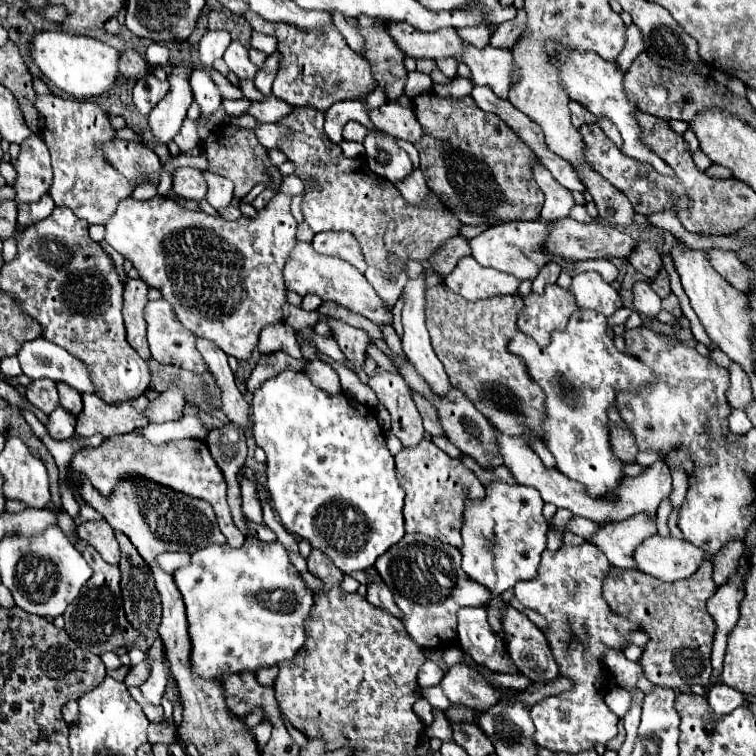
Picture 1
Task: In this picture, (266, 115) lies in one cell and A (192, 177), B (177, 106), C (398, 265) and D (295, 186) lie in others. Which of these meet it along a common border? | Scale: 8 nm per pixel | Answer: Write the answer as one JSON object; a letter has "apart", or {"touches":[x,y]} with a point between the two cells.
{"A":"apart","B":"apart","C":{"touches":[286,115]},"D":"apart"}

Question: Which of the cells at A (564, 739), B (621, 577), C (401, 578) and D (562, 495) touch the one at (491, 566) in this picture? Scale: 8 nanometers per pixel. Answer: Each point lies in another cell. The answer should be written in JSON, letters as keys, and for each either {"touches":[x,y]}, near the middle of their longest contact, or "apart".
{"A":{"touches":[539,562]},"B":"apart","C":{"touches":[473,578]},"D":{"touches":[532,488]}}

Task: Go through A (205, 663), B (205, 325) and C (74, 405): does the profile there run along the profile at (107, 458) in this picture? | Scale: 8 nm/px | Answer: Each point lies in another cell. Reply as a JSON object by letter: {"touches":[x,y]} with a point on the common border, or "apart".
{"A":{"touches":[236,547]},"B":"apart","C":"apart"}

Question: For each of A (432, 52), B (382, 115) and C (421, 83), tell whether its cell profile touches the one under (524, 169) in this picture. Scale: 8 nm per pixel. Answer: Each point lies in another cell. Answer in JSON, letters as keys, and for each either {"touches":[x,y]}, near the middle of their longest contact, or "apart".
{"A":"apart","B":{"touches":[418,121]},"C":{"touches":[422,93]}}

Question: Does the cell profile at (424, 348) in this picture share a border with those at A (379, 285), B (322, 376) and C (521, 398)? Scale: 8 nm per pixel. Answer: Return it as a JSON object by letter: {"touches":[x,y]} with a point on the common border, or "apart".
{"A":{"touches":[405,286]},"B":"apart","C":{"touches":[431,342]}}

